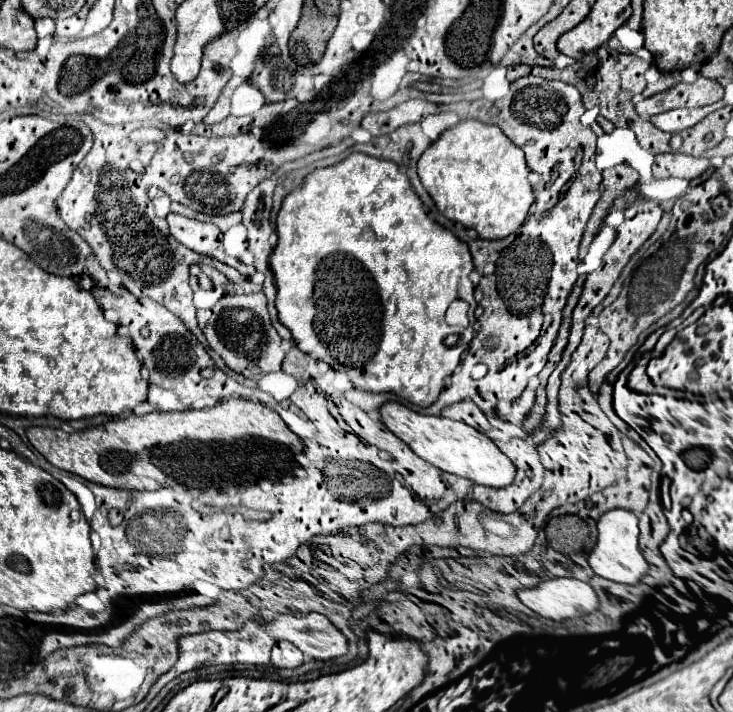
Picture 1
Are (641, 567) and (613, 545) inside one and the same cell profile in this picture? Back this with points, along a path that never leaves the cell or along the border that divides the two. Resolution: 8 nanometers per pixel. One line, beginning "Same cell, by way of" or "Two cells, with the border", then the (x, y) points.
Same cell, by way of (627, 560)

